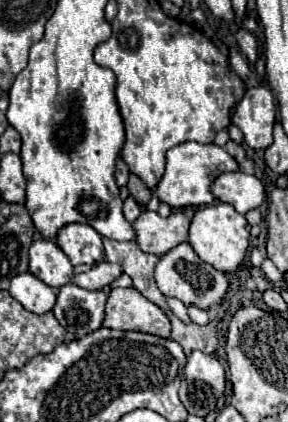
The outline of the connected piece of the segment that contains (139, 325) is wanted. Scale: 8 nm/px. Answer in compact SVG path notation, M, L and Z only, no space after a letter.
M115 288L109 292L103 326L113 330L133 330L169 338L171 326L165 312L149 302L135 288Z

